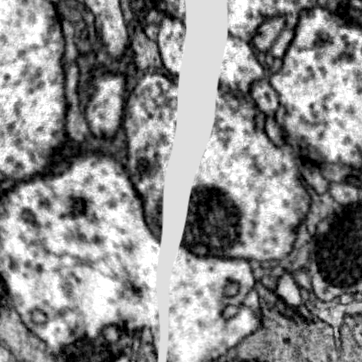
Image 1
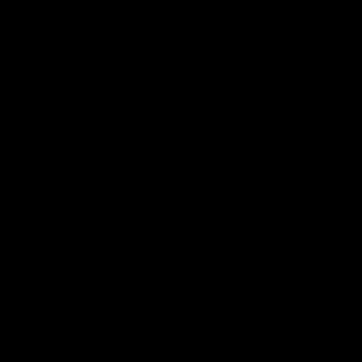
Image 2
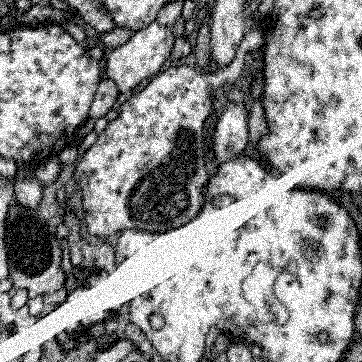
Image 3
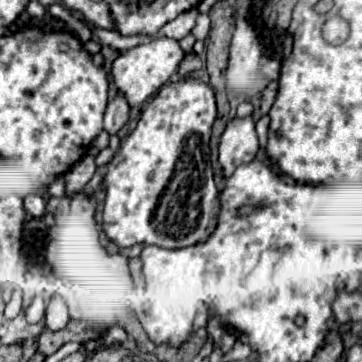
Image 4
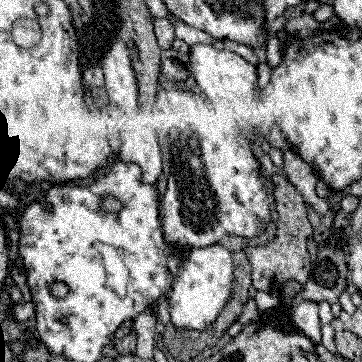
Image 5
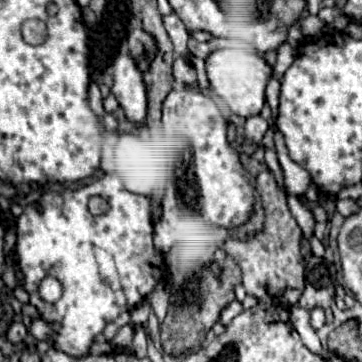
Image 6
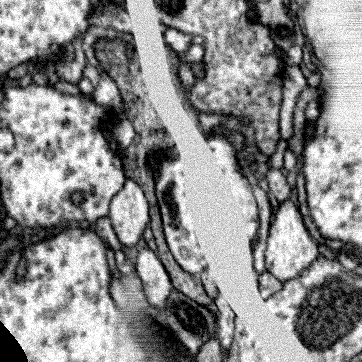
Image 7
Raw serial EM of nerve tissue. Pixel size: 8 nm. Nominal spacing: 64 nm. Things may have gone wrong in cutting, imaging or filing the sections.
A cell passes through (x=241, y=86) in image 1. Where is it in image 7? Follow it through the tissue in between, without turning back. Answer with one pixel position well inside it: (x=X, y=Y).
(x=290, y=247)

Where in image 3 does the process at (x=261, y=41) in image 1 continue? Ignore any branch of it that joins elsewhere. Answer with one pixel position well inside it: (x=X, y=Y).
(x=91, y=10)

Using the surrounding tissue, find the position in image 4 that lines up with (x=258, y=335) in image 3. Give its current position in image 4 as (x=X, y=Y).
(x=243, y=323)

